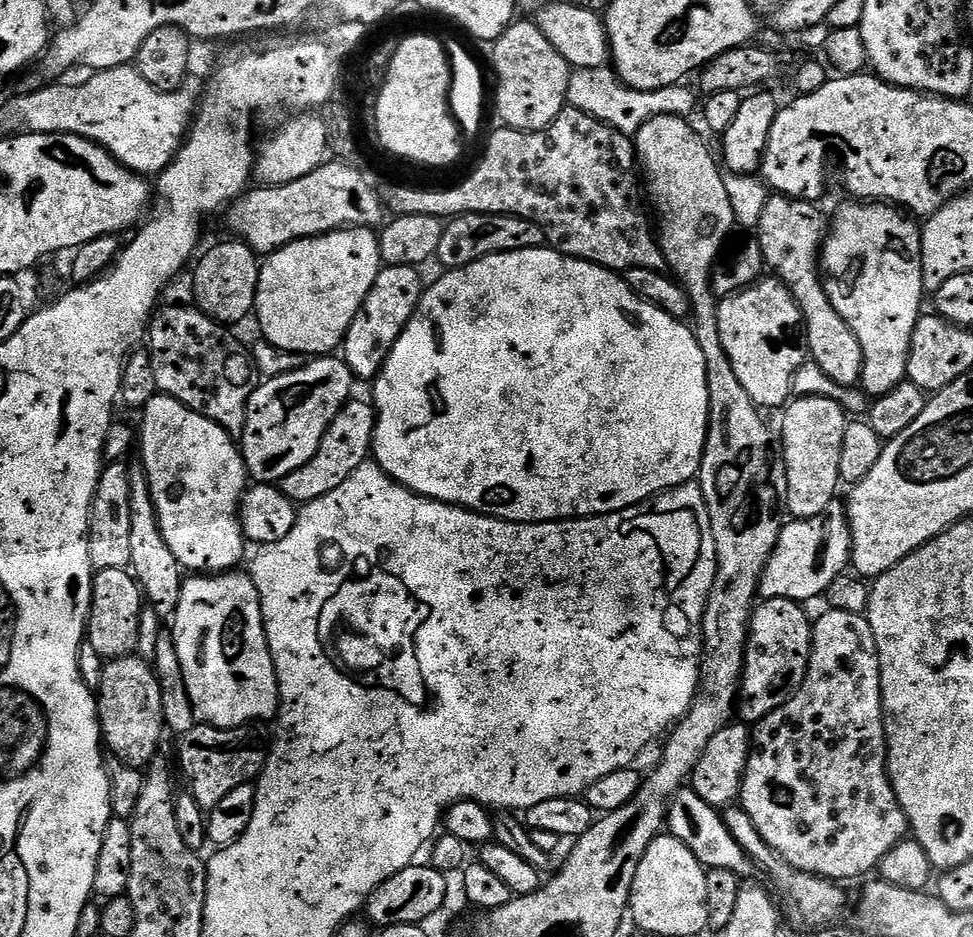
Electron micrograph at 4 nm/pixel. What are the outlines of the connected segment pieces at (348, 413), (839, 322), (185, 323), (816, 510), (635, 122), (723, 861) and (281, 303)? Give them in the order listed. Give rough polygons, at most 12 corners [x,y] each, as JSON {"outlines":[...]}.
{"outlines":[[[353,398],[314,458],[278,487],[297,505],[330,494],[369,459],[376,409]],[[769,195],[754,225],[765,265],[802,310],[811,363],[860,384],[862,346],[824,289],[830,224]],[[199,307],[157,311],[159,391],[243,437],[251,351]],[[844,407],[783,409],[786,508],[809,520],[841,487]],[[609,67],[575,69],[567,105],[635,135],[689,117],[693,92],[628,88]],[[691,787],[672,797],[666,828],[705,869],[741,878],[754,865],[723,815]],[[372,228],[260,265],[263,339],[335,353],[381,267]]]}

